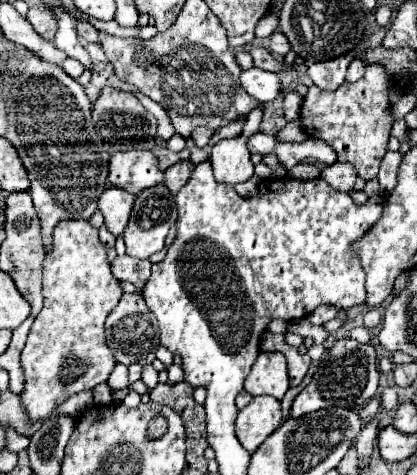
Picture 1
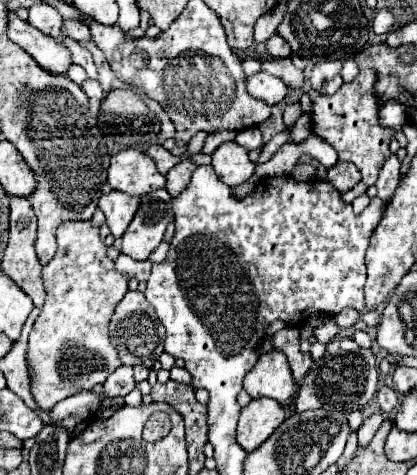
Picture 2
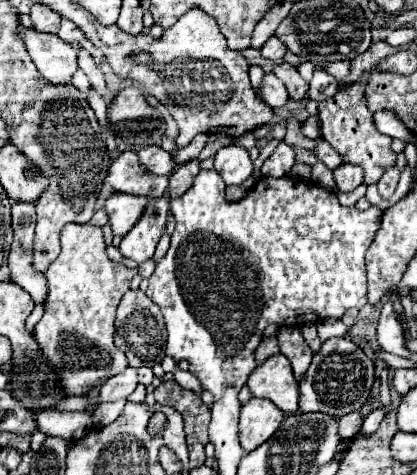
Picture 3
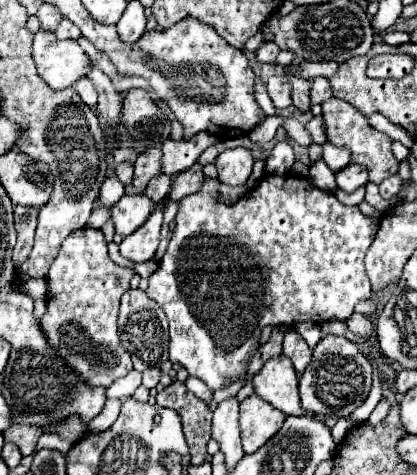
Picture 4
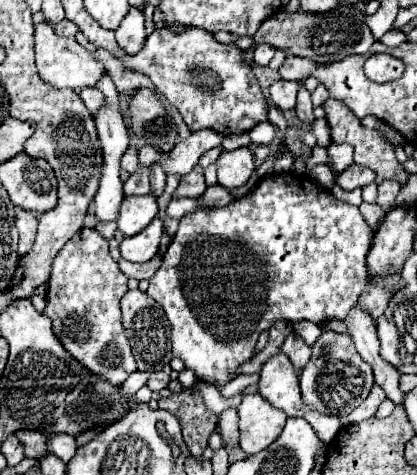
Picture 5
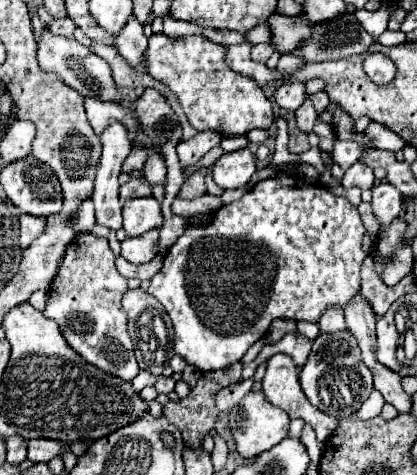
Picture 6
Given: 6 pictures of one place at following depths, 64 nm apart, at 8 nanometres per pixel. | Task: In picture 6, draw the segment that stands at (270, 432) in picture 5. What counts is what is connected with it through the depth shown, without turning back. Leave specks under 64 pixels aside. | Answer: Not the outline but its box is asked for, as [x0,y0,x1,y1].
[230,392,290,458]

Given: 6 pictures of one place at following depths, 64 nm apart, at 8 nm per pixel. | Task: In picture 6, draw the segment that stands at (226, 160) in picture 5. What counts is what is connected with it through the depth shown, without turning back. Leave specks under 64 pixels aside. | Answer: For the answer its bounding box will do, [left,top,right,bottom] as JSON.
[214,148,256,188]

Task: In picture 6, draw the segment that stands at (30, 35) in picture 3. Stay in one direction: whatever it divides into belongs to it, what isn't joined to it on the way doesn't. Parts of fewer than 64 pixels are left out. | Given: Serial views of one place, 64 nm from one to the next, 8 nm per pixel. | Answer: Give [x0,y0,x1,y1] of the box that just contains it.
[38,26,120,102]

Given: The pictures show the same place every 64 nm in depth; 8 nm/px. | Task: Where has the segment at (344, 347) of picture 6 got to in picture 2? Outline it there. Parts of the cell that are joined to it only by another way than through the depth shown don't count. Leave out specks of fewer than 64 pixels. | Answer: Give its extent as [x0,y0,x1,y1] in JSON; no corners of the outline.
[294,338,378,412]

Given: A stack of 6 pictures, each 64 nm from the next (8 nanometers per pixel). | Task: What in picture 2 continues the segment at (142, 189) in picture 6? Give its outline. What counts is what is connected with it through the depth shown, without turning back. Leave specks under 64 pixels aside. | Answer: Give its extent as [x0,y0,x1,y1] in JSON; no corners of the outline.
[146,146,186,174]

